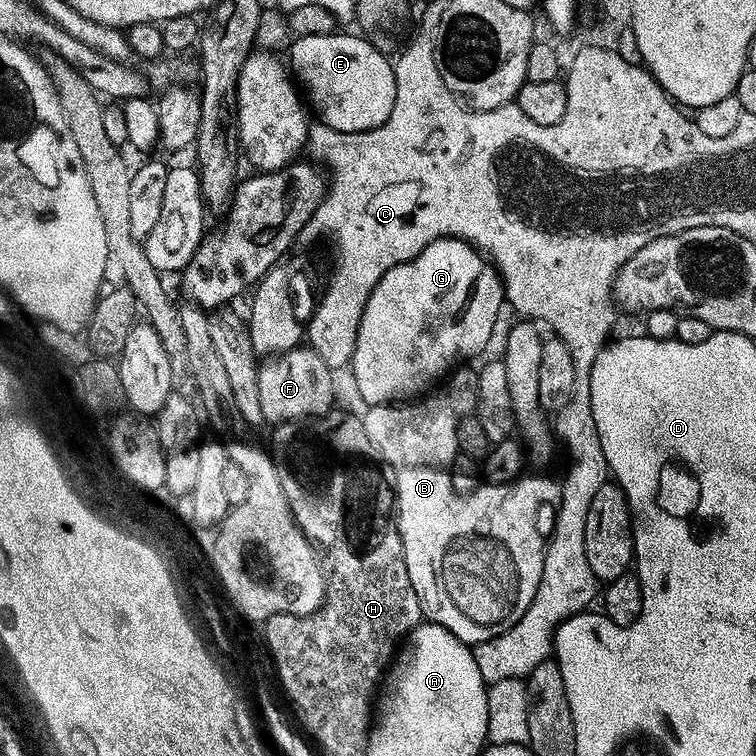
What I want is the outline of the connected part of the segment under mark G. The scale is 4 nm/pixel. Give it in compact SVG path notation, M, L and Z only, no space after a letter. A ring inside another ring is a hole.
M447 239L430 242L430 246L426 246L426 250L422 250L422 254L418 254L414 259L407 260L390 270L386 270L386 274L382 274L378 286L374 286L374 290L366 302L366 310L362 310L362 322L358 326L356 345L354 346L354 354L352 355L352 363L350 365L352 380L356 383L357 394L365 400L365 405L371 406L374 404L408 402L413 398L419 397L421 394L427 393L433 387L431 384L439 376L441 378L447 377L453 369L463 365L460 364L463 360L468 360L471 356L478 355L491 342L492 331L496 328L496 319L500 316L500 307L503 309L505 304L504 282L500 279L500 274L496 271L495 264L485 259L473 245L466 243L465 240Z

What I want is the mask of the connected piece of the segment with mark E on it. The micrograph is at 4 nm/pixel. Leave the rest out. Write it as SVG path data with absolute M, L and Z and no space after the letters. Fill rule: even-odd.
M335 30L335 31L330 32L328 34L314 34L313 36L297 36L297 37L295 37L295 39L292 40L292 42L293 42L293 44L292 44L292 64L290 63L291 71L294 73L295 79L297 81L299 81L299 83L302 85L302 88L303 88L302 83L304 83L305 89L303 88L303 91L306 93L306 96L307 96L306 91L308 91L308 96L310 99L312 99L312 104L314 107L316 107L317 114L320 115L317 117L319 117L319 119L321 121L323 121L323 123L330 125L334 130L338 130L339 132L365 132L366 130L374 130L375 128L380 128L382 126L382 122L386 122L386 118L390 118L390 110L394 110L394 94L396 93L396 79L394 78L394 70L392 69L393 61L391 59L389 59L389 57L387 55L385 55L385 53L381 52L380 49L376 48L372 44L371 40L365 38L363 35L355 34L356 36L343 36L343 34L341 32L342 31L340 31L340 30Z

